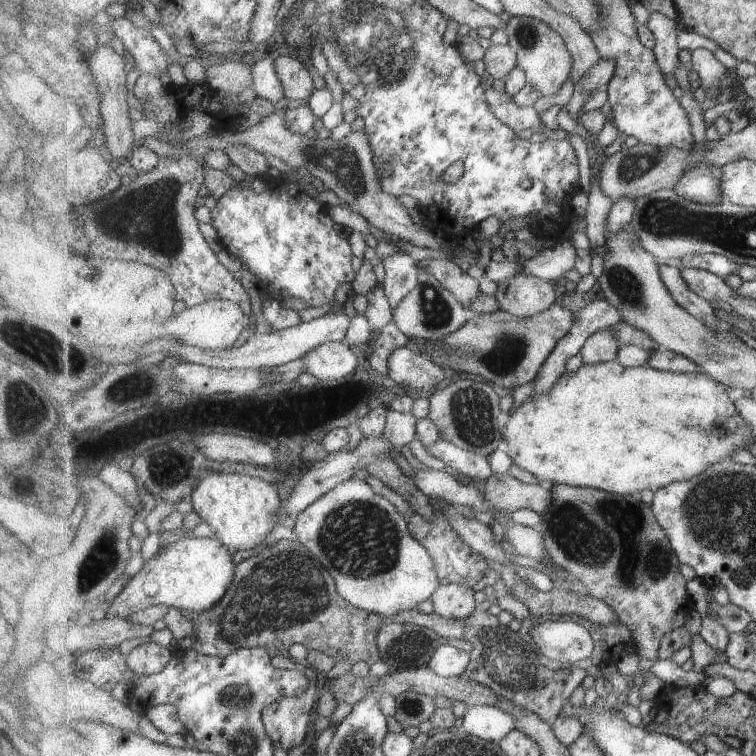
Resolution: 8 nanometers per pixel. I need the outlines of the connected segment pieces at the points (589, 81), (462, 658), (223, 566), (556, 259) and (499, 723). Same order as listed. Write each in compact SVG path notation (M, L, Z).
M601 59L599 64L595 64L581 80L579 84L574 85L574 92L570 102L564 106L569 117L579 118L583 106L587 104L587 100L597 92L597 90L607 90L609 83L615 78L615 70L617 70L617 62L615 60Z
M441 645L437 648L429 667L440 677L463 677L467 666L471 664L471 655L468 651L462 651L451 645Z
M187 537L169 543L158 550L158 553L144 564L143 568L124 586L112 604L106 610L109 618L121 617L129 619L132 614L141 612L151 606L167 604L167 606L202 613L211 610L233 584L236 565L230 550L216 537Z
M570 240L558 244L553 251L546 249L539 256L519 262L519 275L536 276L549 282L555 282L559 278L565 278L569 270L575 269L577 262L577 248L571 244Z
M470 706L462 714L462 731L471 736L500 743L517 729L517 718L495 706Z

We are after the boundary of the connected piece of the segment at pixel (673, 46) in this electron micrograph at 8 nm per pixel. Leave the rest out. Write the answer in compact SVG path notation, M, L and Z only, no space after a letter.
M650 12L648 18L649 28L657 38L657 46L654 48L654 55L657 64L663 72L663 76L674 76L675 70L682 63L679 61L679 46L677 46L677 25L678 19L667 18L661 12Z

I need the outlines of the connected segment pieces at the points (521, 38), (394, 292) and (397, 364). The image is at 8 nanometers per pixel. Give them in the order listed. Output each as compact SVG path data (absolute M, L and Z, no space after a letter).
M515 16L509 19L505 26L505 33L508 36L509 46L513 47L515 54L518 56L518 67L527 75L527 82L535 90L539 90L543 96L554 96L555 93L565 84L567 79L571 79L572 68L574 65L573 55L567 46L566 39L547 22L535 17Z
M403 251L384 259L380 267L385 270L383 290L395 310L419 286L419 263Z
M406 346L395 349L388 358L391 383L403 386L413 401L419 398L431 400L451 375L452 371L441 368L427 355L411 352Z

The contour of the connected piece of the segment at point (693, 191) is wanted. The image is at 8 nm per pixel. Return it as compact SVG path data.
M699 164L689 172L685 172L685 178L681 178L674 191L685 200L693 200L699 204L721 204L724 202L721 190L722 178L722 168Z

